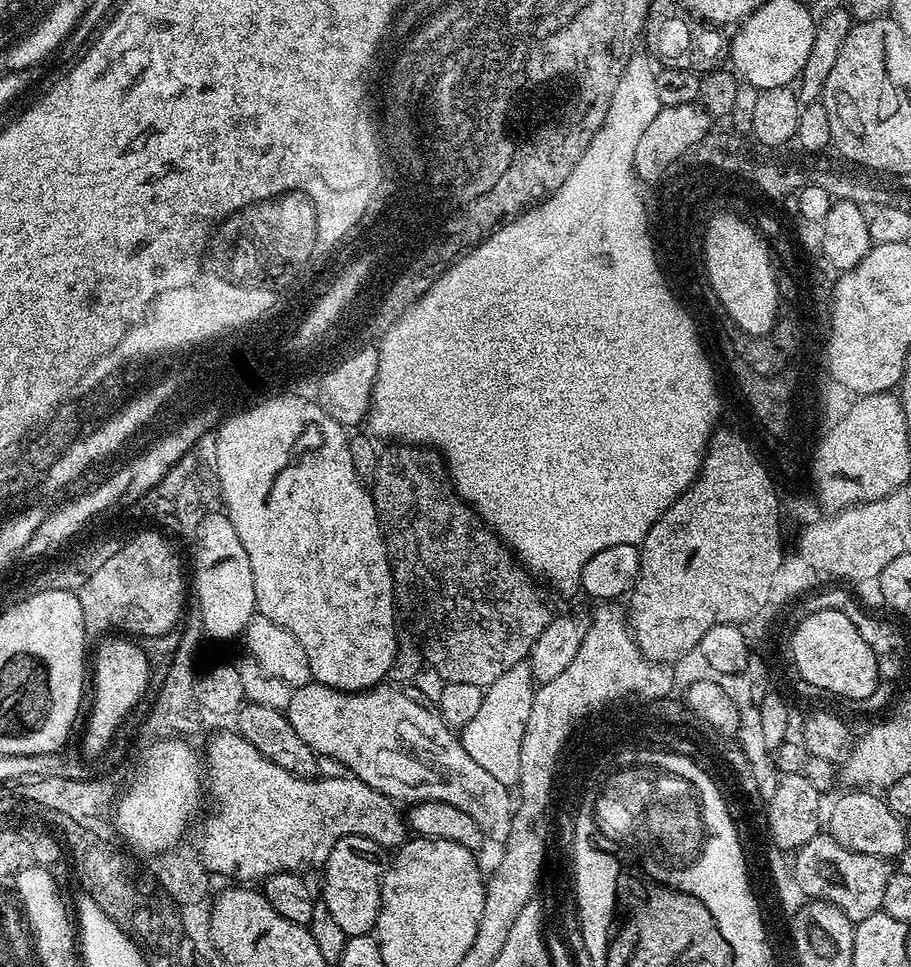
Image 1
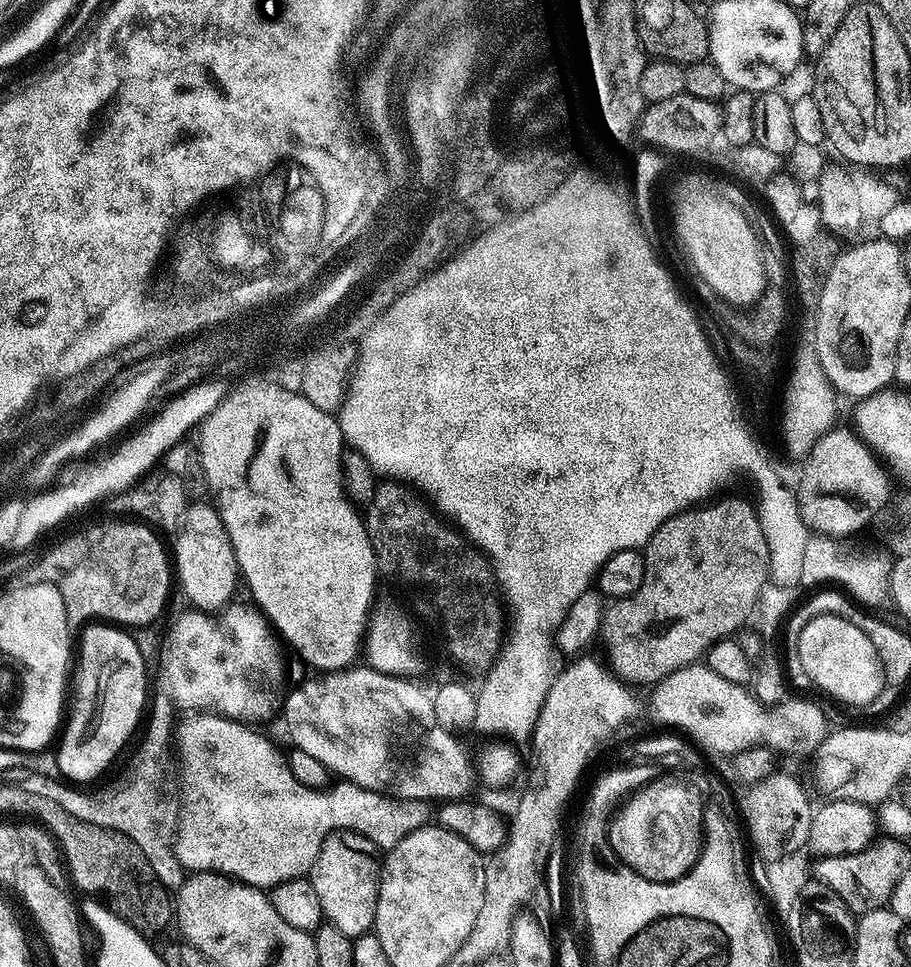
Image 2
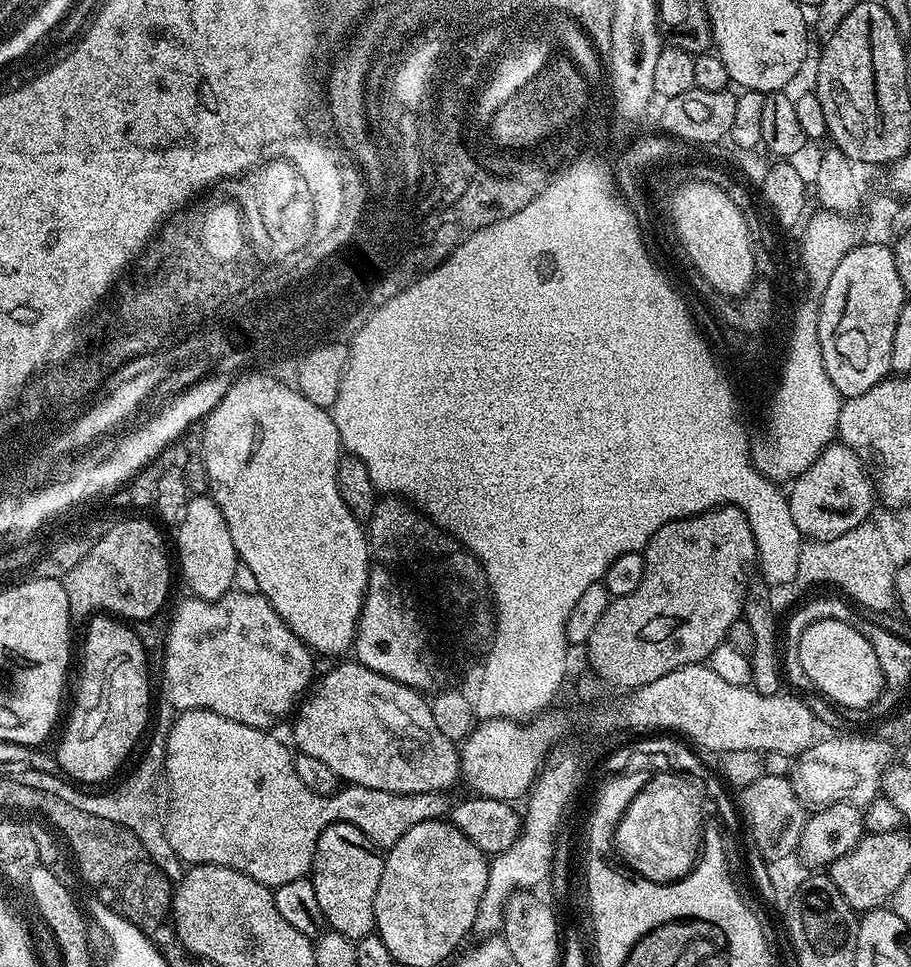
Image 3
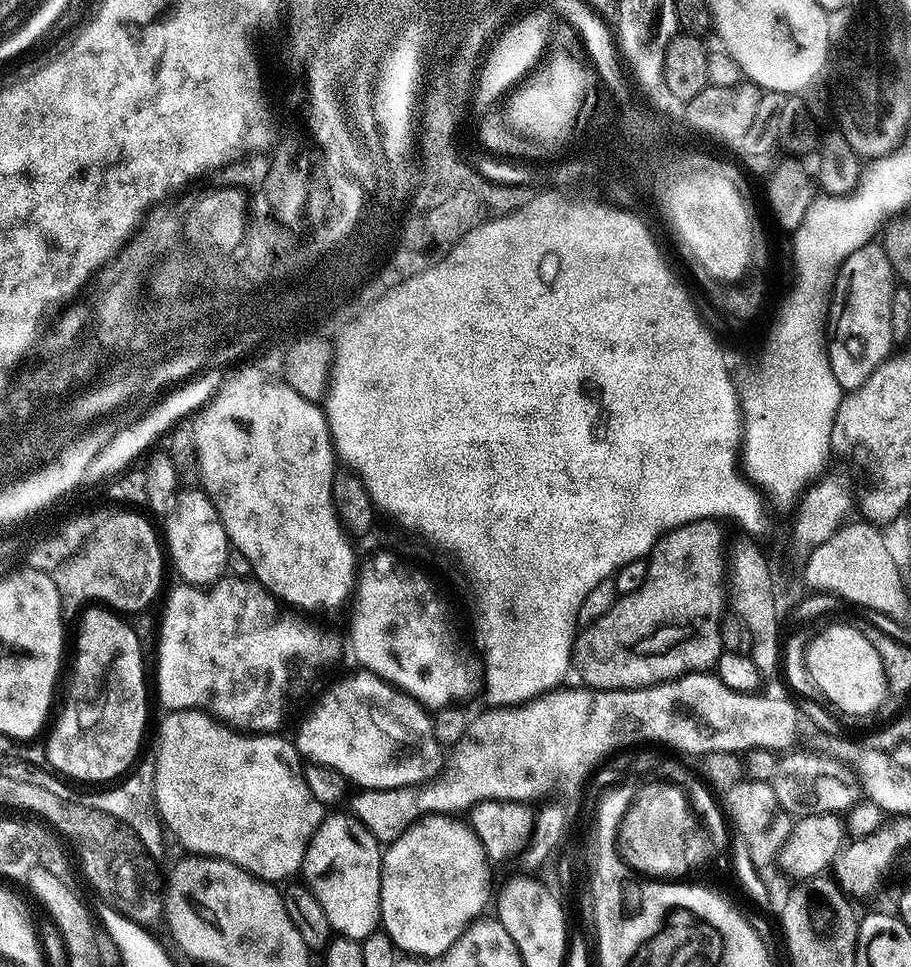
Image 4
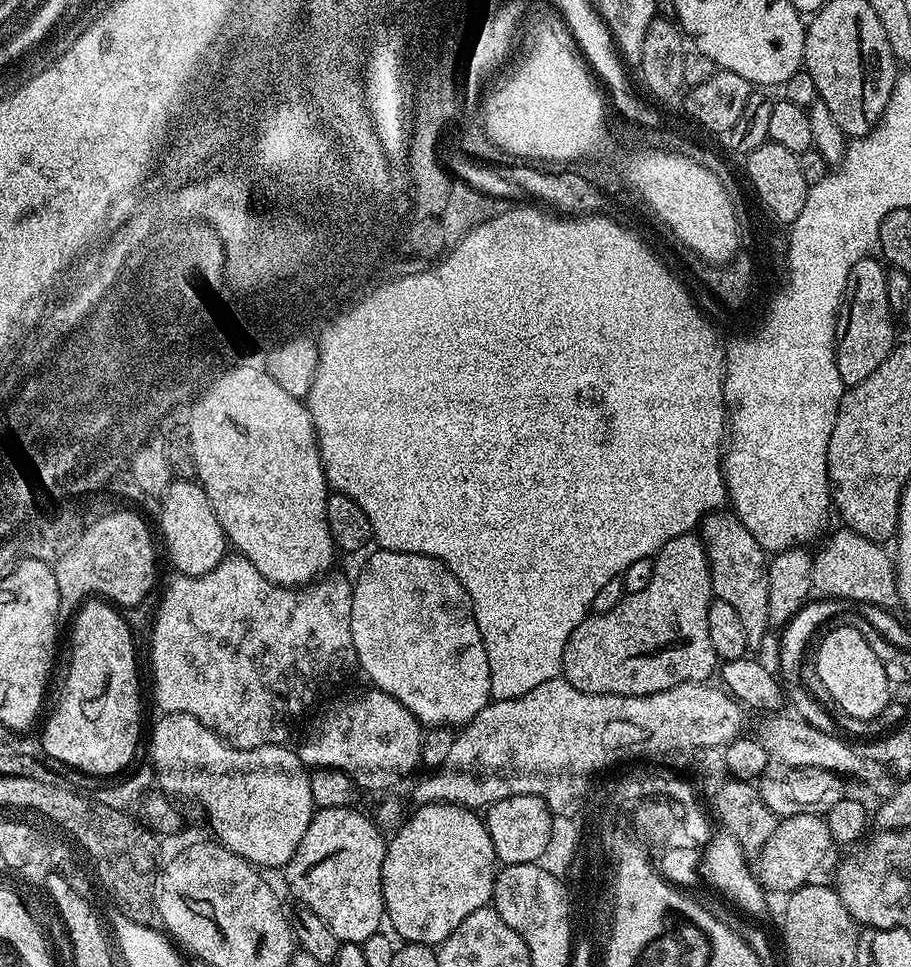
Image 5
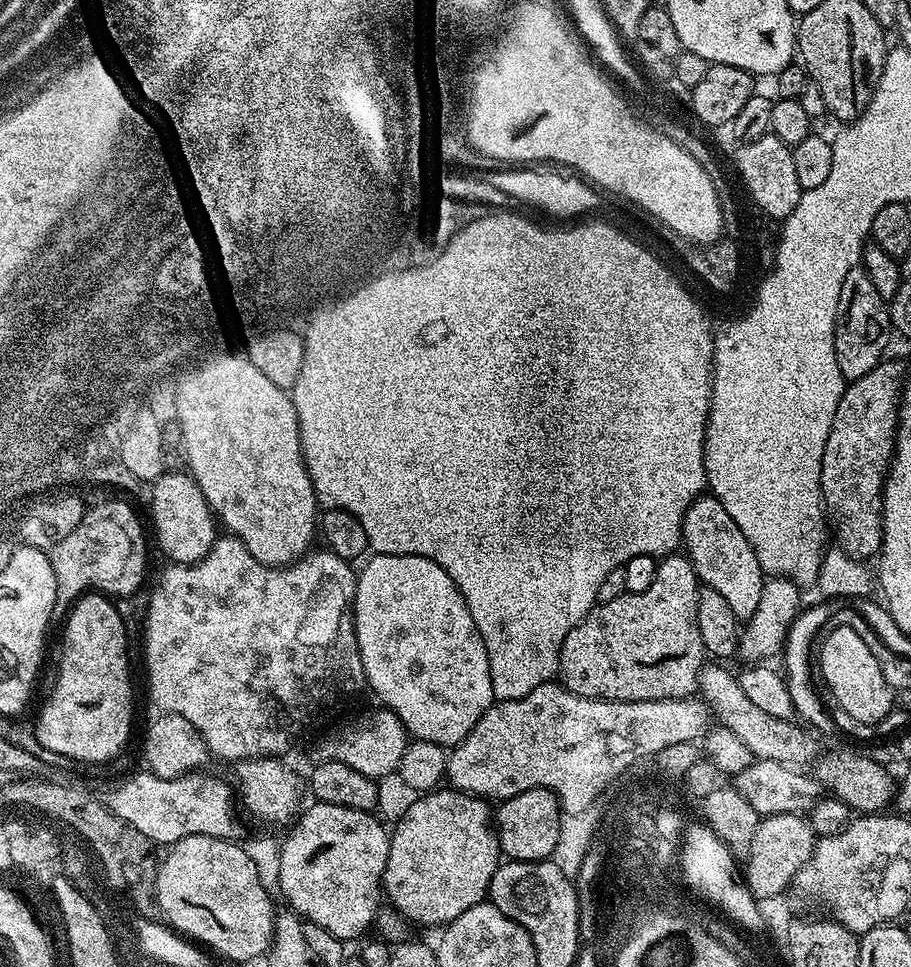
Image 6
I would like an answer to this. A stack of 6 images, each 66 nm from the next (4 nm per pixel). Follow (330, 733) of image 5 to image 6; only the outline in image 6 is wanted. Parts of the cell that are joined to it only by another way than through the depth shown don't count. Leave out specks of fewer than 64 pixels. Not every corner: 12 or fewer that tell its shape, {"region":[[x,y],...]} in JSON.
{"region":[[389,708],[337,730],[320,760],[373,778],[400,767],[410,743]]}

